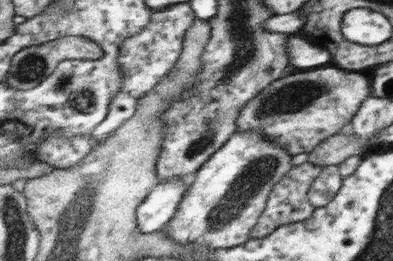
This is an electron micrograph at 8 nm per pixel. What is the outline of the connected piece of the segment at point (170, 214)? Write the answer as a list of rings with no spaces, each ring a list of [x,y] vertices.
[[[190,174],[185,178],[180,176],[159,184],[138,208],[138,228],[147,233],[167,228],[195,179],[196,174]]]

